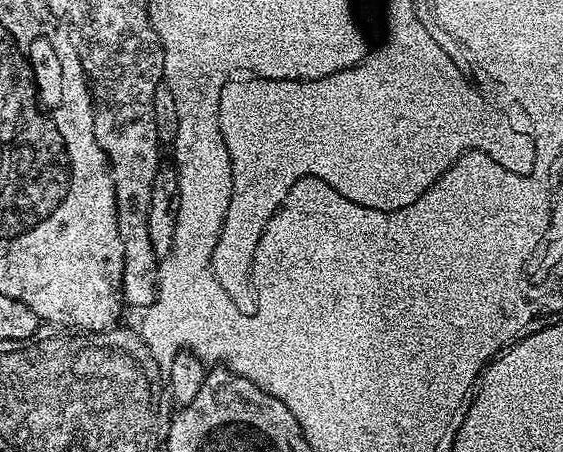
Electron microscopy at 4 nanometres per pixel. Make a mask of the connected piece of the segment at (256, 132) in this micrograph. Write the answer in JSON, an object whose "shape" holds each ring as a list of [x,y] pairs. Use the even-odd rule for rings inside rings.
{"shape":[[[423,33],[423,37],[419,37],[419,45],[417,45],[417,41],[413,41],[413,45],[403,47],[397,53],[401,53],[401,55],[389,55],[389,51],[376,51],[358,70],[347,69],[331,73],[322,79],[269,78],[269,85],[265,87],[265,91],[269,91],[269,95],[273,95],[273,97],[267,97],[269,99],[267,109],[255,107],[257,101],[237,99],[237,95],[219,97],[219,129],[223,133],[223,143],[227,145],[227,153],[231,157],[231,205],[227,205],[227,213],[223,217],[223,229],[219,233],[219,241],[215,245],[215,253],[211,257],[211,269],[215,281],[219,281],[223,293],[227,293],[227,297],[231,297],[231,301],[235,305],[235,309],[239,309],[239,313],[246,315],[257,311],[257,293],[253,289],[255,249],[259,249],[259,237],[263,237],[263,229],[267,225],[267,221],[271,221],[271,217],[279,209],[283,197],[287,197],[287,193],[291,189],[291,185],[295,185],[295,181],[308,175],[314,175],[327,181],[327,185],[336,187],[339,193],[343,193],[343,197],[347,197],[347,201],[355,201],[355,205],[363,205],[380,211],[394,211],[403,209],[403,205],[411,205],[411,201],[419,201],[419,197],[423,197],[423,193],[427,193],[427,189],[431,189],[431,185],[435,185],[435,181],[439,181],[439,177],[443,177],[443,173],[447,173],[447,169],[466,151],[482,151],[491,157],[496,157],[506,169],[511,169],[514,173],[529,171],[531,164],[535,162],[535,153],[529,139],[515,133],[514,129],[510,128],[509,123],[498,114],[498,110],[488,105],[485,95],[476,86],[472,87],[470,76],[461,69],[454,69],[453,63],[449,63],[449,59],[445,59],[445,55],[441,55],[441,47],[437,47],[437,43],[433,43],[433,39],[429,39],[429,35]],[[269,103],[273,103],[273,107],[277,107],[277,111],[275,109],[269,111]]]}

